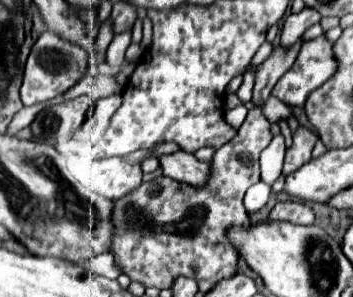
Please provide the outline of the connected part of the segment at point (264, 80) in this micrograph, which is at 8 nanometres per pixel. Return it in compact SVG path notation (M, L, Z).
M297 40L293 46L283 48L283 46L275 46L271 56L257 66L255 70L255 88L253 88L253 102L257 104L265 104L265 100L271 96L273 86L277 84L277 80L293 66L299 50L301 50L303 40Z

